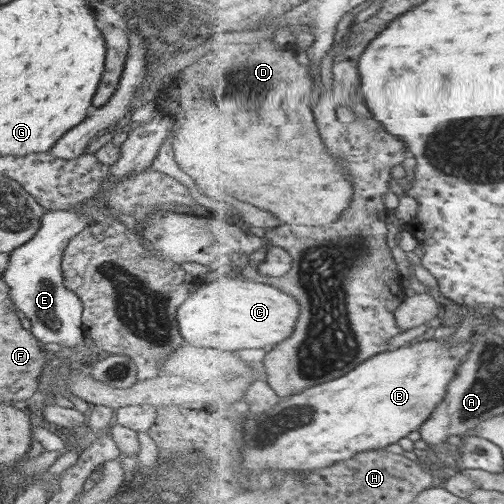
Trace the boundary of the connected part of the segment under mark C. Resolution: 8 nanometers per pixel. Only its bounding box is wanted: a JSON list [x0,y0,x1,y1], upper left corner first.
[175,278,301,350]

